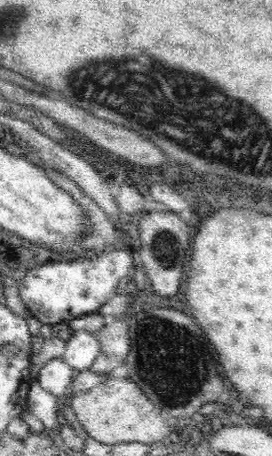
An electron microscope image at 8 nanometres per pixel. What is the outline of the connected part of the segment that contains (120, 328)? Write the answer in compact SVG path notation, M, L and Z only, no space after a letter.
M121 318L109 319L95 333L100 344L101 354L91 365L90 371L110 376L111 370L123 366L130 351L127 324Z

